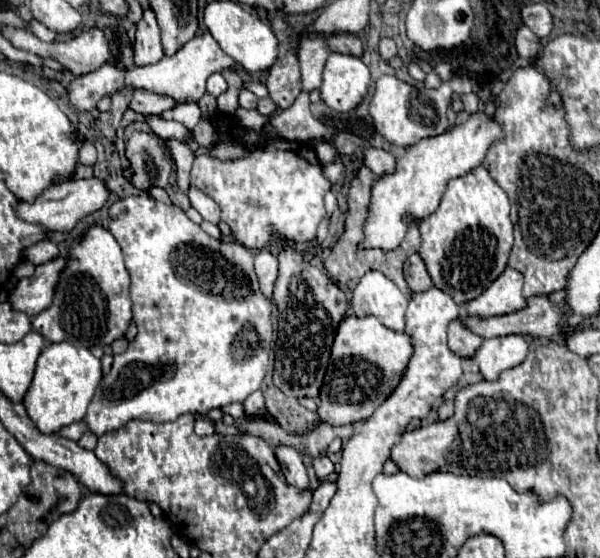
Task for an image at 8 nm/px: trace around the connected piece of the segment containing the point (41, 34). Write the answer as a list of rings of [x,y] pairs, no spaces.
[[[34,19],[28,23],[28,31],[34,33],[34,35],[36,35],[38,39],[42,39],[42,41],[54,41],[54,37],[56,37],[54,31],[48,31],[48,27],[44,27],[42,23],[36,23]]]

